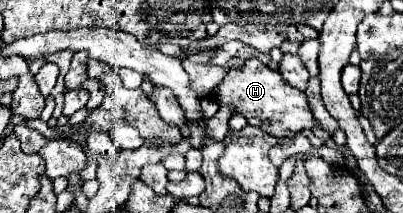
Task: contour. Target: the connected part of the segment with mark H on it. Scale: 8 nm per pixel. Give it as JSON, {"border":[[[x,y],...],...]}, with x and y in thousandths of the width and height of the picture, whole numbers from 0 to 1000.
{"border":[[[640,277],[610,286],[605,324],[576,324],[556,362],[556,380],[536,408],[536,474],[546,493],[581,484],[586,531],[605,540],[615,559],[615,587],[635,587],[680,643],[730,643],[754,606],[794,596],[794,577],[779,559],[764,502],[764,465],[754,427],[734,427],[730,408],[715,408],[695,371],[690,333],[670,333]]]}

